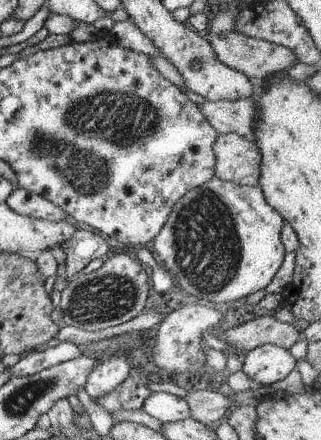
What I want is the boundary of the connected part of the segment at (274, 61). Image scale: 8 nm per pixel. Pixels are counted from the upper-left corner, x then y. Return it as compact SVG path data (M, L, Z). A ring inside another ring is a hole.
M236 31L214 36L208 41L210 41L215 54L224 65L244 73L250 79L252 77L260 79L260 77L274 76L289 70L298 63L294 51L289 50L287 47L267 42L260 38L253 38Z

